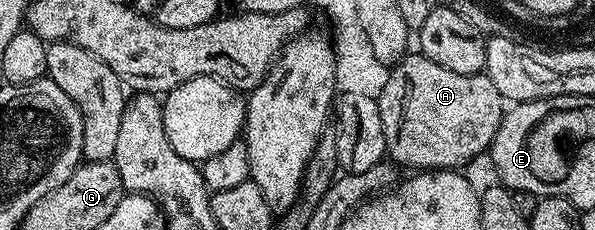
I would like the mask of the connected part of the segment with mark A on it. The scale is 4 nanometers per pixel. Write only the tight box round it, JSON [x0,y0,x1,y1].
[378,54,506,170]

